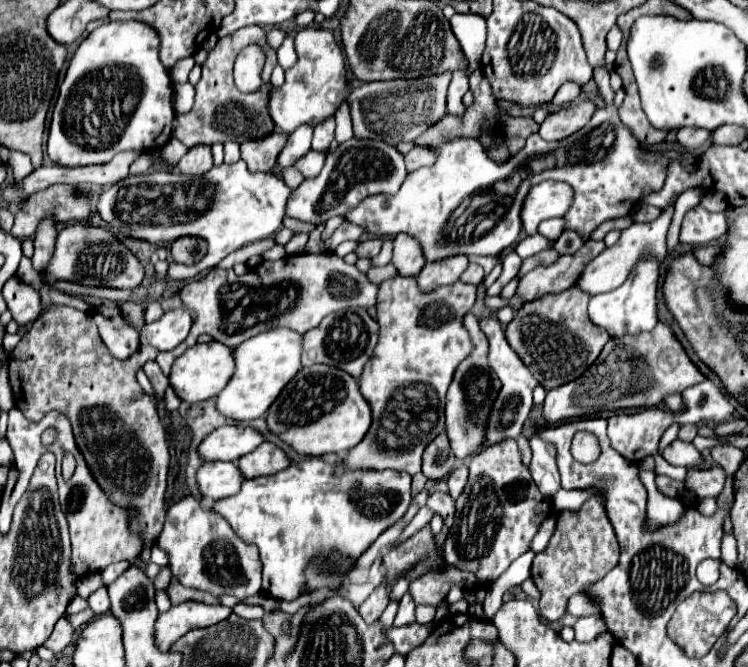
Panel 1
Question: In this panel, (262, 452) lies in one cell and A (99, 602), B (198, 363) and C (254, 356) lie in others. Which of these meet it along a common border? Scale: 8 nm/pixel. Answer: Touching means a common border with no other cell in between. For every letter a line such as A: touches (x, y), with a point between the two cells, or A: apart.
A: apart
B: apart
C: apart

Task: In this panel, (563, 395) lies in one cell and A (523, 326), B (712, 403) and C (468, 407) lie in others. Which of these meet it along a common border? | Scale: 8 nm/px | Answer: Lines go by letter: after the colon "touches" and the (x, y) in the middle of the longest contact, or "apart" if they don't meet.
A: touches (585, 371)
B: touches (694, 384)
C: apart

